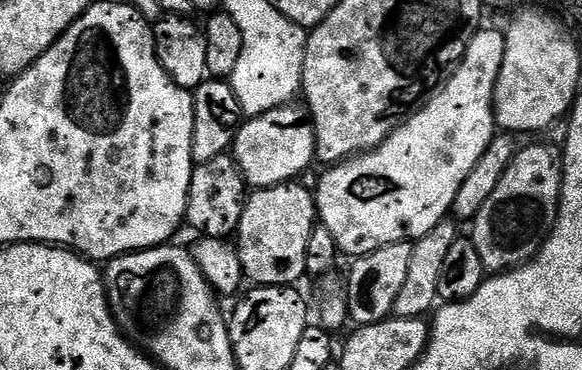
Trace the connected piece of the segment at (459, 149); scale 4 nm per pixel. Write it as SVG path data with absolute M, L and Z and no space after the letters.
M478 30L467 45L467 53L461 64L448 79L445 86L425 104L419 113L409 116L409 120L395 128L373 151L364 155L354 155L343 163L330 166L321 175L315 186L317 217L320 226L331 233L335 245L342 256L360 257L387 245L416 241L423 238L435 225L446 222L453 210L455 193L463 185L467 173L479 165L479 157L495 138L493 118L493 86L497 83L499 69L503 65L505 52L504 30Z

